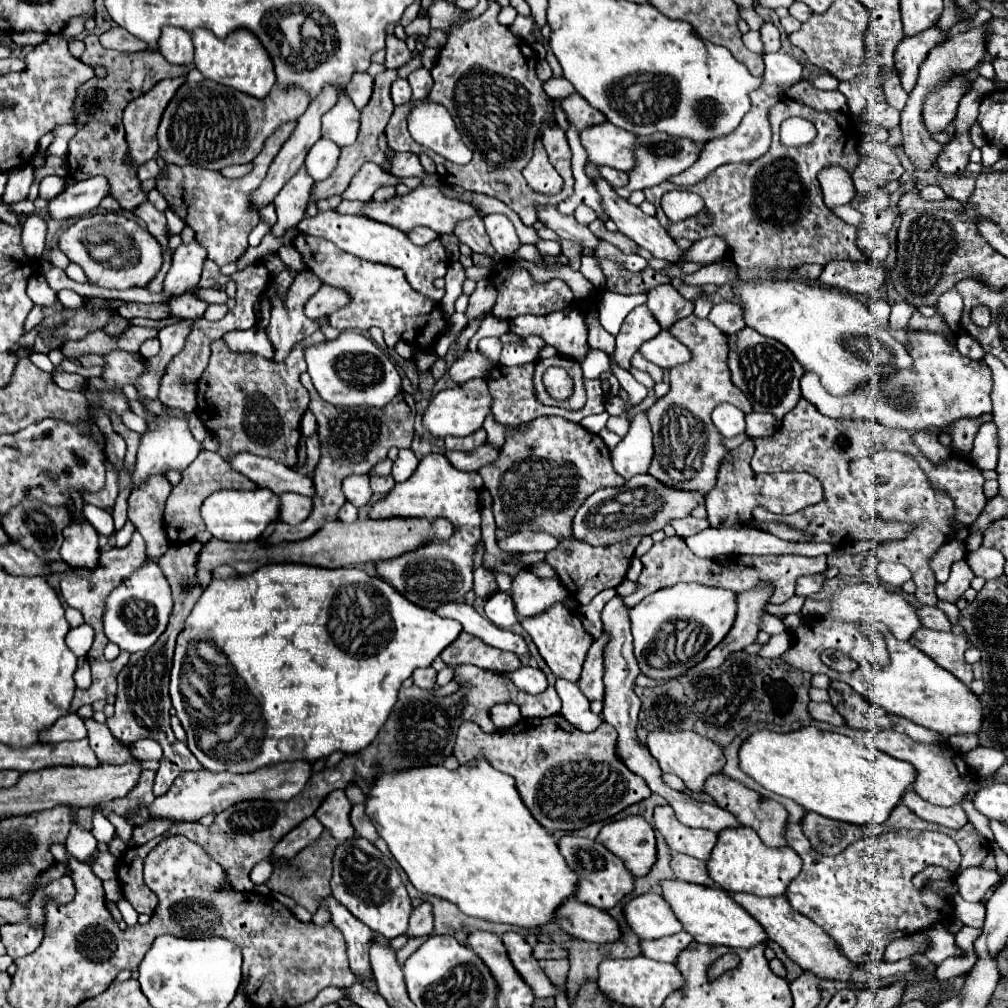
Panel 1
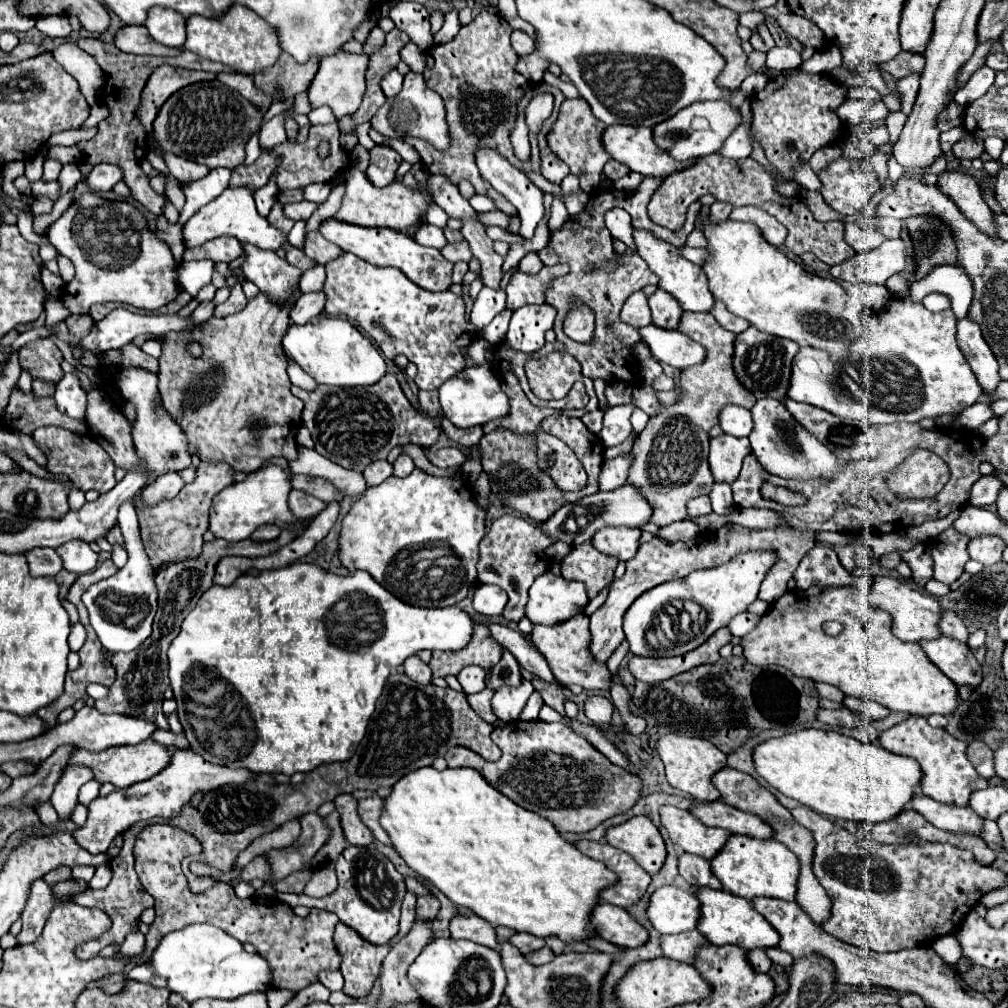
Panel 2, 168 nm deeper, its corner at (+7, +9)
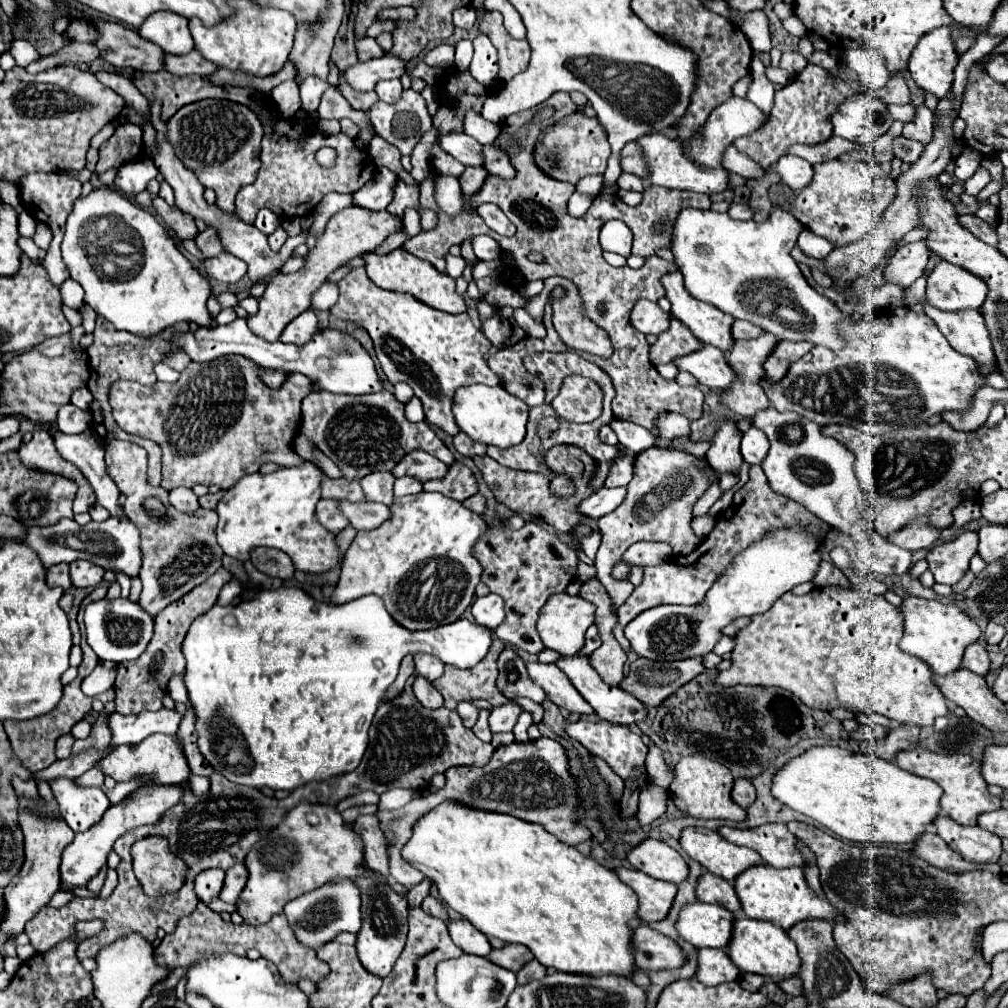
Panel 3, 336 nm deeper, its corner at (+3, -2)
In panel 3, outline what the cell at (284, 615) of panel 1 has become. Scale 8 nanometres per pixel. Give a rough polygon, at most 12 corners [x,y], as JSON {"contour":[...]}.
{"contour":[[295,587],[185,637],[199,751],[247,787],[353,771],[407,653],[491,629],[411,633],[377,595]]}

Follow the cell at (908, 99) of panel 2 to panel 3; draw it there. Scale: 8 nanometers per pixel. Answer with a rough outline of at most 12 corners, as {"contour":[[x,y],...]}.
{"contour":[[921,105],[903,137],[927,145],[933,139],[933,113]]}

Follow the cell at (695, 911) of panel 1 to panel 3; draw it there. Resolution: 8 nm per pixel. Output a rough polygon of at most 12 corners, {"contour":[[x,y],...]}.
{"contour":[[737,919],[729,957],[777,985],[799,977],[787,931]]}

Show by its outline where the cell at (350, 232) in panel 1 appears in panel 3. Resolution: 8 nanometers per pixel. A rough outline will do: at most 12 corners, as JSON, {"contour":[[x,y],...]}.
{"contour":[[405,249],[365,255],[377,287],[465,313],[455,279]]}

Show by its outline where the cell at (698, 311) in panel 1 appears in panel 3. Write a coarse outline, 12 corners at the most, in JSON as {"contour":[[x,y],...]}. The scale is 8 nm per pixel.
{"contour":[[679,271],[661,281],[671,315],[701,343],[729,351],[735,319],[693,299]]}

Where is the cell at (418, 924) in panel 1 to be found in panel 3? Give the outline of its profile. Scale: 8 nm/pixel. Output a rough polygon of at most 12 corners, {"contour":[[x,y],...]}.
{"contour":[[429,895],[421,903],[425,913],[447,921],[447,909]]}

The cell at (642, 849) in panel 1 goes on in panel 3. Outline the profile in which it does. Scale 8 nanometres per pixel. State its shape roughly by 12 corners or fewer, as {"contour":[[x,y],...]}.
{"contour":[[645,839],[627,861],[653,879],[679,885],[687,861],[673,847]]}

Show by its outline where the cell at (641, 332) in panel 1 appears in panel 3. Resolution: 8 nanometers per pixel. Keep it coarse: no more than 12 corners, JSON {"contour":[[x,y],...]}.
{"contour":[[639,299],[631,323],[643,333],[663,333],[671,315],[655,301]]}

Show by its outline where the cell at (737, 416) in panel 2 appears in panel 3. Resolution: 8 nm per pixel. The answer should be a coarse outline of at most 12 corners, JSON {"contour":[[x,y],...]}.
{"contour":[[751,427],[741,441],[749,465],[761,465],[769,451],[765,433]]}

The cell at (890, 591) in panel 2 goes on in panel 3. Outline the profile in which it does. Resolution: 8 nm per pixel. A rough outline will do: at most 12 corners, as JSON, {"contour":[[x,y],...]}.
{"contour":[[909,597],[899,647],[937,675],[981,629],[953,603]]}

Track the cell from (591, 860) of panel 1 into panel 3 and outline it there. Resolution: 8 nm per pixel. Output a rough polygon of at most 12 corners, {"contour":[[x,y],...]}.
{"contour":[[619,867],[639,897],[639,919],[663,921],[677,885]]}

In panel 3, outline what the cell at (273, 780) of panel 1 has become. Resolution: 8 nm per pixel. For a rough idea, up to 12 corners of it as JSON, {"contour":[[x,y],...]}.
{"contour":[[155,785],[109,807],[65,847],[61,891],[87,887],[117,837],[157,823],[181,787]]}

